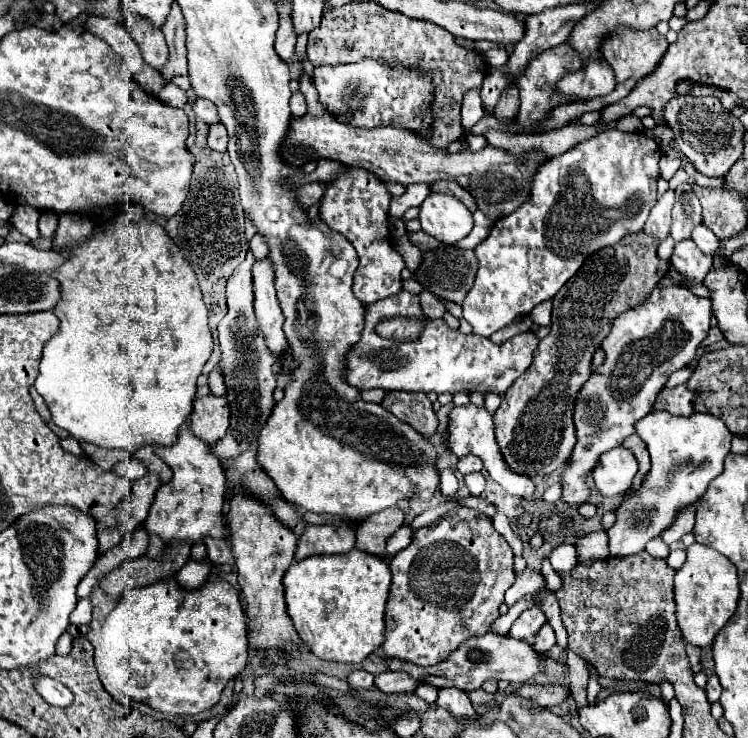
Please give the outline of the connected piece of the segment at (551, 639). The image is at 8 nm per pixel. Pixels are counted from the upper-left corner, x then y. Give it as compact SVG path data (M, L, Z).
M541 627L541 631L537 633L537 639L533 643L533 647L541 653L547 653L551 647L555 645L555 633L551 627Z

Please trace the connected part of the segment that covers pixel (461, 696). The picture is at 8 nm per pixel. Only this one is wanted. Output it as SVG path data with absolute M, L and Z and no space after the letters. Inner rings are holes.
M457 687L439 689L437 705L441 705L443 709L449 709L451 713L455 713L457 719L463 719L463 717L475 719L477 717L477 713L475 713L475 709L473 709L467 693L461 691L461 689L457 689Z

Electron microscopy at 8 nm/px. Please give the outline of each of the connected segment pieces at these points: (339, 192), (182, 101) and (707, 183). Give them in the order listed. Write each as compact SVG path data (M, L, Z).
M351 167L347 173L341 173L337 181L333 181L321 203L321 219L337 233L343 233L359 255L359 267L353 279L353 293L363 303L375 303L379 299L387 299L397 295L403 289L401 271L405 269L403 257L393 249L389 231L387 231L387 209L391 195L387 193L381 179L375 179L373 173L365 169Z
M167 83L157 97L159 97L163 103L173 105L173 107L179 107L179 109L183 109L183 107L189 103L187 93L185 93L183 89L179 89L177 85L173 85L173 83Z
M689 162L684 166L684 171L688 174L689 178L701 187L721 187L723 186L723 179L709 178L697 172L694 166Z

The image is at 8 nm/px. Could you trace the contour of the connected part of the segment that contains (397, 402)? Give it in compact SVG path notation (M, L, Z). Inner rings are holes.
M391 391L381 403L383 407L389 407L393 415L399 419L405 419L411 427L417 427L425 437L433 435L437 429L437 417L431 409L431 401L425 397L425 393L405 393L405 391Z

